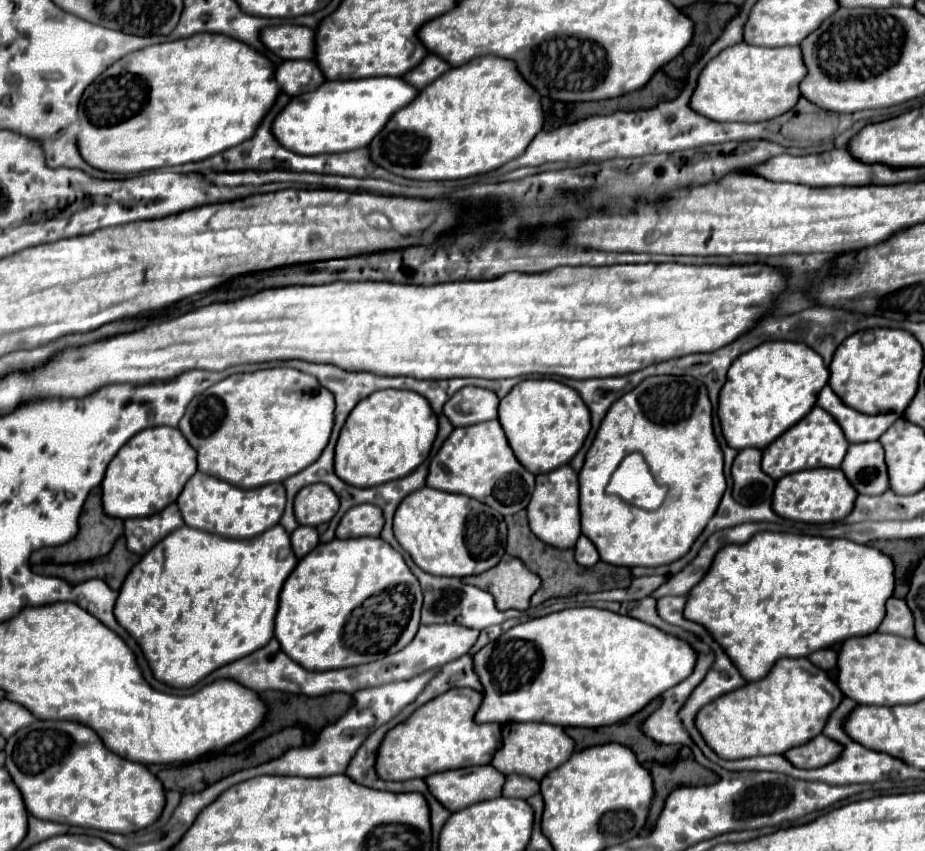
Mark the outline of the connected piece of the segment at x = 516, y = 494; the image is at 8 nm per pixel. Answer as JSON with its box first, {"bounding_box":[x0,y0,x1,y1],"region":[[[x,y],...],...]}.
{"bounding_box":[427,420,535,516],"region":[[[489,420],[467,428],[455,428],[451,432],[441,450],[431,460],[427,486],[471,496],[495,508],[503,516],[509,516],[527,508],[535,488],[535,476],[515,458],[501,424],[497,420]]]}

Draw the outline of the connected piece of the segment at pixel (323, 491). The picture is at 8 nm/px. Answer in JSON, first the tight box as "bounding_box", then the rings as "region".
{"bounding_box":[297,484,339,526],"region":[[[309,484],[297,494],[297,522],[317,526],[329,522],[339,510],[339,498],[327,484]]]}

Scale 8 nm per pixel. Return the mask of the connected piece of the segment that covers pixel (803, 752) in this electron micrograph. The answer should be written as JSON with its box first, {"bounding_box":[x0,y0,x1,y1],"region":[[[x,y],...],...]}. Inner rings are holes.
{"bounding_box":[785,736,841,768],"region":[[[817,736],[815,740],[811,740],[811,744],[803,744],[803,748],[793,748],[791,752],[785,752],[785,756],[797,768],[821,768],[839,758],[841,752],[841,744],[835,744],[835,740],[827,736]]]}

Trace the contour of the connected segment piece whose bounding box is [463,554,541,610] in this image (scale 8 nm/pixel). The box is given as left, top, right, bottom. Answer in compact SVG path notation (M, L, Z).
M505 554L495 568L479 576L467 576L463 582L491 592L499 610L527 610L531 596L541 588L539 576L527 570L519 558L509 554Z

